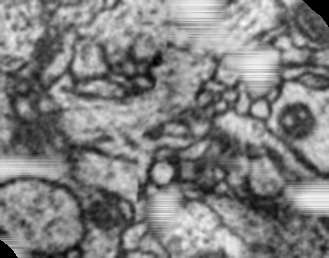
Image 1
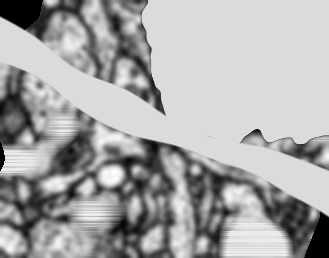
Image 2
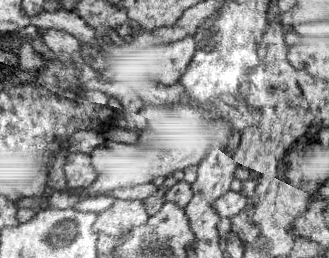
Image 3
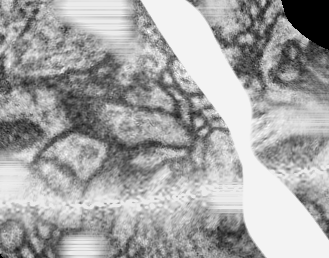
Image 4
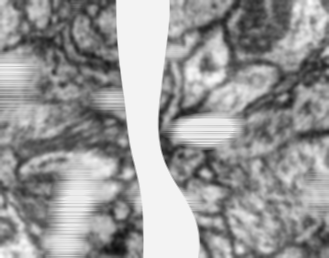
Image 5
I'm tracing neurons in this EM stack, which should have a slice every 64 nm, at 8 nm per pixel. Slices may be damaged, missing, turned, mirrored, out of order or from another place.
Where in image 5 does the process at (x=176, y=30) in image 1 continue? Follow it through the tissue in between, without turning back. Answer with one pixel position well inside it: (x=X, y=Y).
(x=202, y=194)

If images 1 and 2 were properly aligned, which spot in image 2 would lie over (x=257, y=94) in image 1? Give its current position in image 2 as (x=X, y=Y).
(x=215, y=229)

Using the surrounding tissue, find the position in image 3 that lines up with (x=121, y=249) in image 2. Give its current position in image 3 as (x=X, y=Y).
(x=83, y=127)

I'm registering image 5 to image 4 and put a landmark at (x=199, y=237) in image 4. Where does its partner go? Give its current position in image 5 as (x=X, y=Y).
(x=16, y=123)

